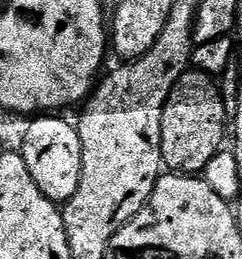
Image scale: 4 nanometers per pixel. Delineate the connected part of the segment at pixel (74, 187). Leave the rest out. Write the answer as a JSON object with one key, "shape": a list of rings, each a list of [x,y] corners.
{"shape":[[[36,117],[31,120],[28,132],[24,135],[22,154],[26,161],[26,169],[30,169],[30,177],[34,177],[34,185],[47,199],[57,205],[68,202],[80,188],[82,177],[82,141],[78,137],[75,126],[60,117]]]}

